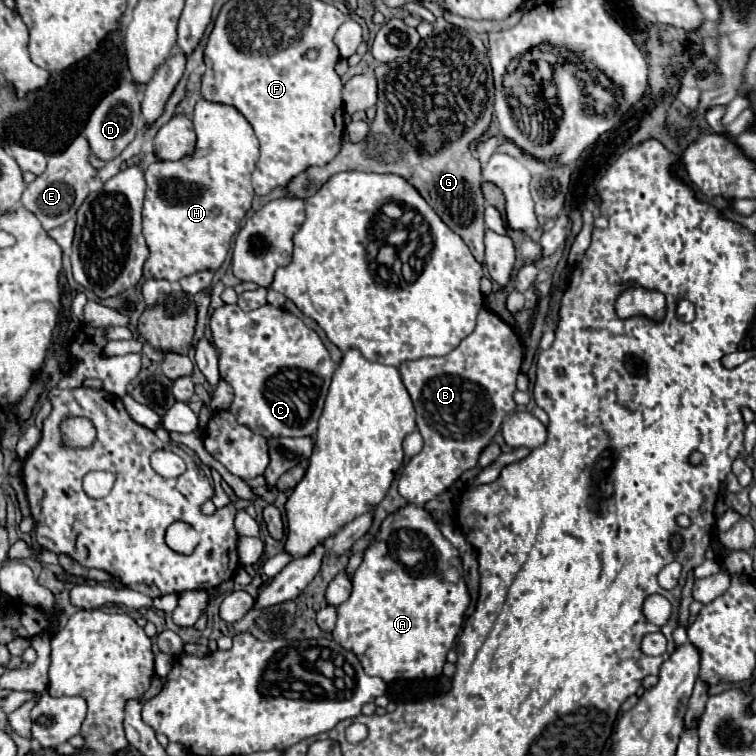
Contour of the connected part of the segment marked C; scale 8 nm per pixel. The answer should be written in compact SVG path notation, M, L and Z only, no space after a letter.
M224 304L214 310L212 320L212 340L218 348L218 362L222 380L234 388L234 400L230 412L242 426L248 426L254 434L272 436L312 436L318 428L318 418L324 410L324 398L336 364L332 362L320 336L308 328L298 316L284 308L264 304L256 310L244 312L236 304Z

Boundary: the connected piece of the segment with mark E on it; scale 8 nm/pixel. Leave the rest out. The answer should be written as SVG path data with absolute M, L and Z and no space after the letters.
M80 134L64 152L52 154L48 158L48 166L44 170L44 174L40 174L34 182L28 184L28 188L22 194L22 204L36 214L36 218L42 222L44 230L52 230L60 224L64 224L66 220L76 216L76 210L80 208L80 204L86 200L86 196L90 194L90 180L98 174L98 170L90 164L90 146L88 140Z

